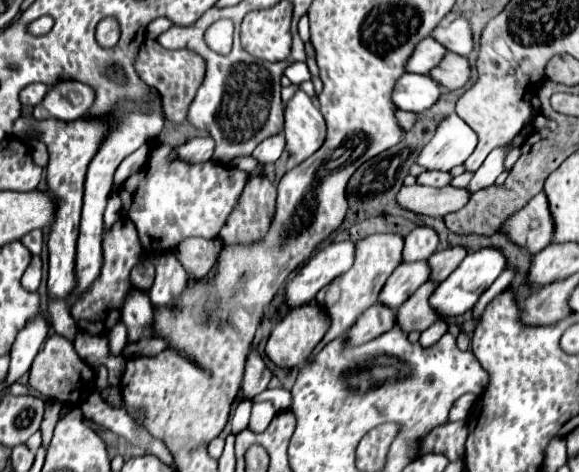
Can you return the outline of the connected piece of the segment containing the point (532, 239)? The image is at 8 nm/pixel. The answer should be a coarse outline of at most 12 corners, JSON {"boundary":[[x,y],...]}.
{"boundary":[[545,193],[533,197],[501,231],[537,255],[553,237]]}

